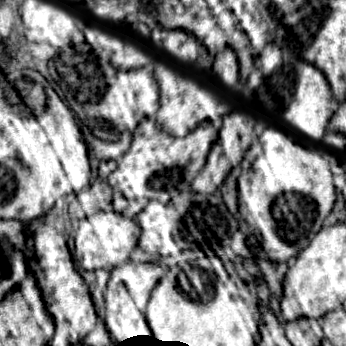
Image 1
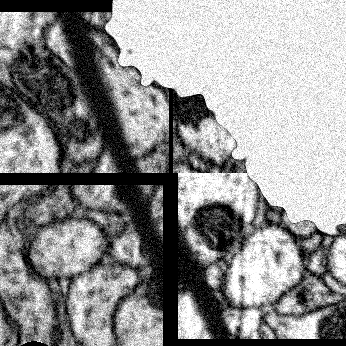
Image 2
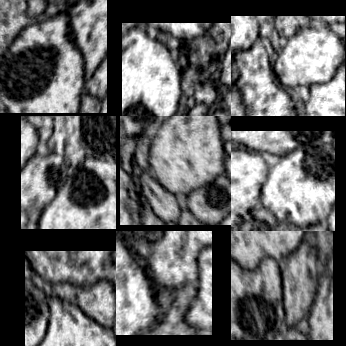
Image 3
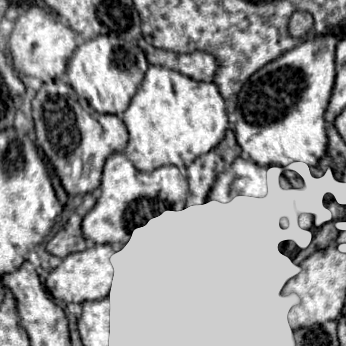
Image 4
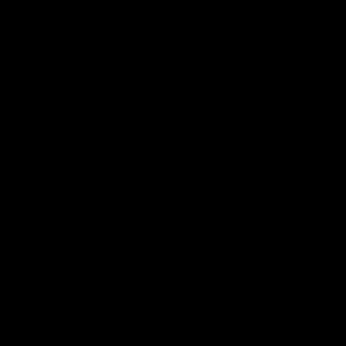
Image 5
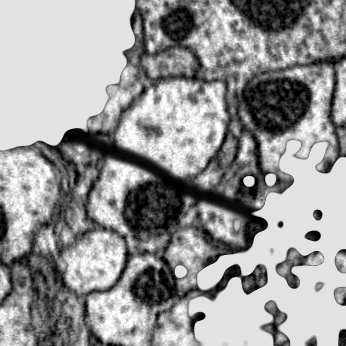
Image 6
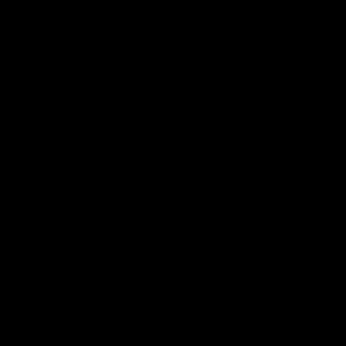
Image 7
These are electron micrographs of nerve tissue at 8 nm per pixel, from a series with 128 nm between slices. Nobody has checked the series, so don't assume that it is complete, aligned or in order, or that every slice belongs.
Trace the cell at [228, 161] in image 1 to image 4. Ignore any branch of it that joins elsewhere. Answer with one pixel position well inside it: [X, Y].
[200, 178]

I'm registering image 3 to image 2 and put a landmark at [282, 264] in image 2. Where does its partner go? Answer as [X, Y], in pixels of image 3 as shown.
[201, 157]

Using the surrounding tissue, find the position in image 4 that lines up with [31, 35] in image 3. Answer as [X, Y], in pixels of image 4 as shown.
[286, 57]

